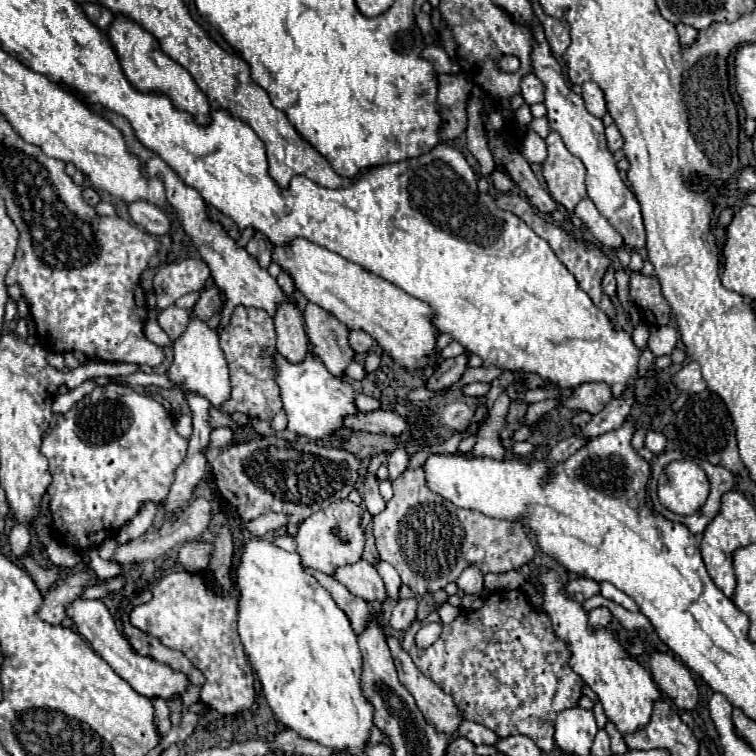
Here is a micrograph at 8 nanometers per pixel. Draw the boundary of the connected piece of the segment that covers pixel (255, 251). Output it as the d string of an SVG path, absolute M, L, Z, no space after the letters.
M254 232L252 240L246 244L246 252L262 266L262 268L268 268L272 258L270 258L270 248L272 248L272 242L260 234L260 232Z

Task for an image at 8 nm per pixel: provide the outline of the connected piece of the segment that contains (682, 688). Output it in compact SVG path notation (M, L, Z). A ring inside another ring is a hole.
M656 652L650 656L650 668L664 698L670 698L680 710L694 710L698 706L696 684L682 662L670 654Z

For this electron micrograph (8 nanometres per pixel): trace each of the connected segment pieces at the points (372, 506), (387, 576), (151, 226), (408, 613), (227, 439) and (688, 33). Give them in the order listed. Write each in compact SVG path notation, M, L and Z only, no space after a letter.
M378 454L370 460L370 466L364 474L364 502L366 502L366 508L370 514L378 514L380 510L384 510L384 500L380 496L380 490L378 490L378 478L376 478L376 470L378 466L384 462L386 454Z
M378 560L378 562L374 564L374 568L376 568L376 572L382 576L382 580L384 580L384 584L386 584L388 596L398 602L398 600L400 600L400 586L402 586L402 580L400 580L398 572L396 572L388 562L382 562L382 560Z
M134 202L128 206L128 212L136 224L140 224L146 232L154 236L166 236L170 234L170 218L162 212L156 210L156 206L148 202Z
M408 598L400 600L392 610L390 626L394 630L406 630L416 620L416 606L418 606L416 600L408 600Z
M214 428L214 448L224 448L232 442L234 432L232 428Z
M682 22L676 24L676 30L678 30L678 34L680 34L682 46L690 46L690 44L696 40L696 36L698 36L698 30L696 30L696 28L692 28L692 26L688 26L688 24L682 24Z

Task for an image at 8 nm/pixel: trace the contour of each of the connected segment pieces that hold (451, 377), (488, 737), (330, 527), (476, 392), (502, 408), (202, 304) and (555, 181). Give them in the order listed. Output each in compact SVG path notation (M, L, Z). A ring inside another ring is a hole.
M464 352L464 354L456 356L456 358L444 360L444 362L440 364L440 368L426 380L424 386L426 386L428 390L434 390L434 392L450 388L450 386L456 384L456 382L462 378L462 374L468 370L468 358L470 358L470 354Z
M470 720L460 722L460 726L456 730L456 736L468 738L474 744L494 744L498 740L498 736L492 730L488 730L486 726L480 726L476 722L470 722Z
M336 500L328 508L318 510L312 518L306 518L298 530L298 554L302 564L324 574L334 576L336 568L346 564L356 564L362 558L364 550L364 530L362 530L362 510L350 500Z
M476 382L476 384L464 386L464 394L468 394L468 396L486 396L490 388L492 386L488 382Z
M502 392L490 410L488 422L478 430L478 442L468 452L468 458L492 458L492 460L506 458L506 450L502 448L498 434L504 426L504 416L508 412L508 406L510 406L510 398L508 394Z
M218 288L202 290L200 300L194 304L194 314L198 314L202 320L210 320L210 316L218 310Z
M550 132L546 138L546 146L548 146L548 158L542 164L542 174L548 184L548 192L558 204L562 204L568 210L570 222L576 228L586 230L584 222L574 214L576 204L582 198L586 198L586 188L584 188L586 168L580 158L572 156L566 150L560 134Z

